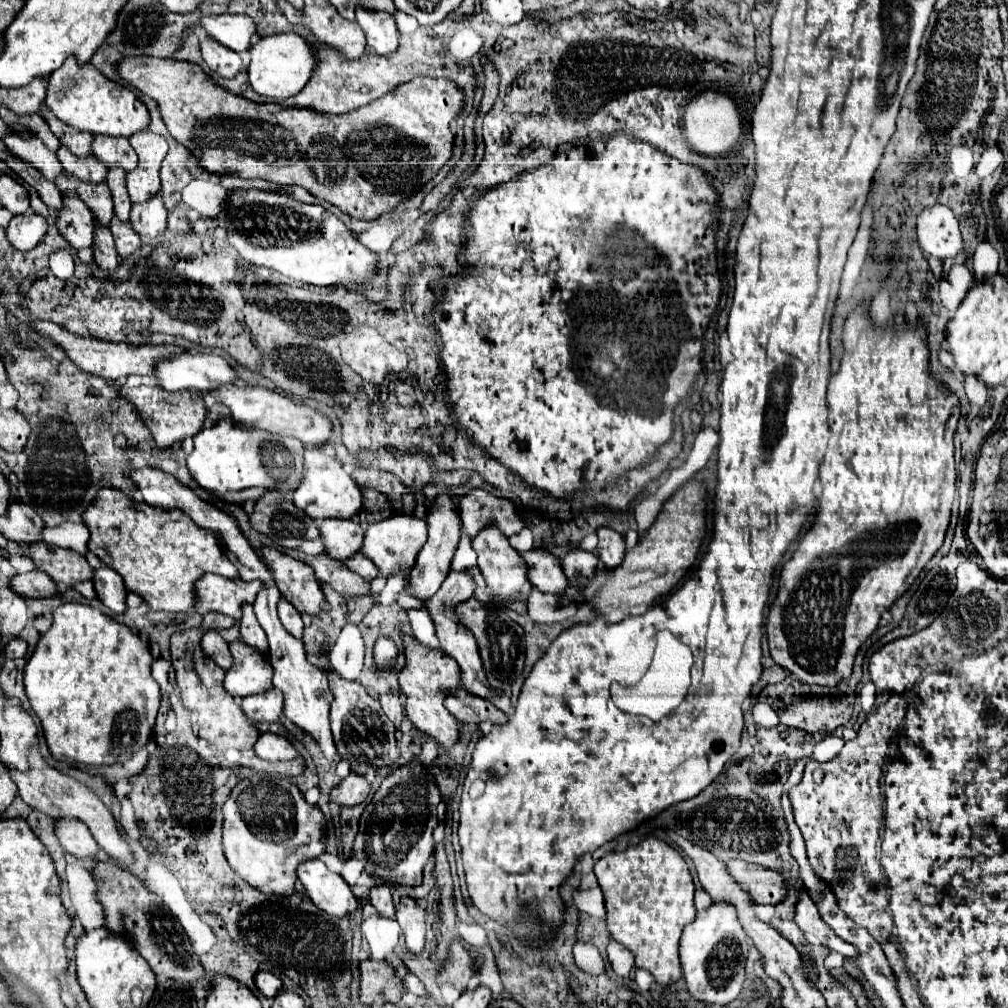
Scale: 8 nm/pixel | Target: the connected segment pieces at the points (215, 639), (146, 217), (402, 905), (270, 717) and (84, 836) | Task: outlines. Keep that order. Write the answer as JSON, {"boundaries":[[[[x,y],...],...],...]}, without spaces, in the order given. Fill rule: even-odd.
{"boundaries":[[[[207,631],[205,637],[201,639],[201,647],[205,649],[205,653],[221,669],[229,669],[233,665],[233,657],[231,657],[231,651],[229,651],[229,643],[217,631]]],[[[153,197],[141,205],[133,205],[131,225],[141,239],[159,239],[167,231],[167,209],[161,197]]],[[[401,897],[397,905],[397,923],[405,935],[405,945],[413,955],[421,955],[425,949],[425,931],[427,931],[427,913],[411,897]]],[[[271,689],[269,693],[259,693],[257,697],[245,697],[241,701],[241,709],[253,723],[277,723],[283,717],[285,697],[279,689]]],[[[57,821],[55,827],[55,835],[71,855],[79,859],[97,859],[99,845],[81,821]]]]}

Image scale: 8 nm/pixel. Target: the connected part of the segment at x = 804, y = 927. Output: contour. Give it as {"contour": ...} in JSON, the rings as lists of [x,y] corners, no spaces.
{"contour":[[[799,891],[799,895],[797,895],[795,923],[807,937],[811,937],[813,941],[821,943],[830,950],[839,951],[845,957],[857,955],[857,949],[853,949],[849,943],[841,941],[841,938],[837,937],[834,931],[821,921],[817,907],[813,905],[811,897],[805,891]]]}

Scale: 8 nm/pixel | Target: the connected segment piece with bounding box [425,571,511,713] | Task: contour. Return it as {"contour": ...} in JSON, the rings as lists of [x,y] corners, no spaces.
{"contour":[[[451,571],[449,577],[443,581],[441,589],[439,589],[429,601],[425,601],[425,605],[427,605],[427,609],[429,609],[429,615],[431,615],[433,623],[435,623],[435,627],[437,627],[437,639],[439,639],[439,643],[441,643],[441,651],[447,653],[449,657],[453,657],[453,659],[459,663],[459,667],[461,667],[461,683],[463,683],[463,687],[465,687],[469,693],[473,693],[473,695],[477,695],[477,697],[481,697],[481,699],[491,701],[495,707],[499,707],[503,713],[507,713],[509,707],[511,707],[511,701],[507,699],[505,693],[495,691],[495,689],[487,683],[485,669],[483,669],[483,663],[481,663],[481,657],[479,657],[477,641],[475,641],[473,633],[471,633],[469,629],[465,629],[465,627],[459,623],[457,615],[455,615],[455,607],[457,607],[461,601],[467,601],[467,599],[473,595],[473,589],[475,589],[475,583],[473,583],[473,579],[471,579],[469,573],[455,573],[455,571]]]}

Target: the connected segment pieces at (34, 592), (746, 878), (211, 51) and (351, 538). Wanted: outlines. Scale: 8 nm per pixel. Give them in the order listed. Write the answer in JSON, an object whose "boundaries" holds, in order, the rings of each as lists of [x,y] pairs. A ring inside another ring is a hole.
{"boundaries":[[[[37,569],[31,573],[25,573],[25,575],[11,577],[9,587],[21,597],[51,597],[57,593],[53,579]]],[[[731,859],[725,865],[727,873],[749,893],[749,899],[753,903],[775,905],[785,897],[785,883],[779,873],[773,873],[771,869],[745,863],[739,859]]],[[[209,37],[201,41],[201,53],[207,67],[219,77],[233,79],[243,69],[239,53],[225,49],[223,45],[217,45],[217,41],[209,41]]],[[[325,519],[319,525],[319,533],[329,557],[343,561],[347,557],[353,557],[357,549],[361,549],[365,529],[355,521]]]]}

